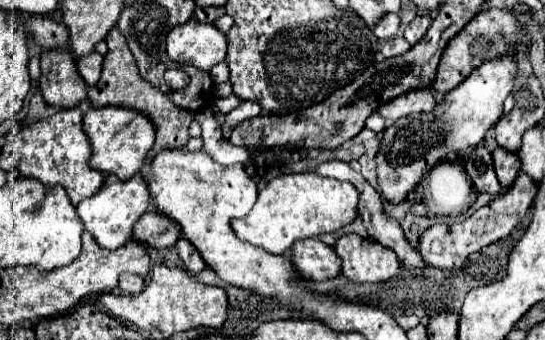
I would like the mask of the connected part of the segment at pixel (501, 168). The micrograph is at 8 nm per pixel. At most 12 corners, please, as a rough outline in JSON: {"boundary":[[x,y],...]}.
{"boundary":[[502,148],[492,152],[502,188],[510,188],[520,174],[518,156]]}

